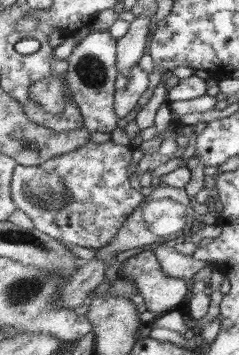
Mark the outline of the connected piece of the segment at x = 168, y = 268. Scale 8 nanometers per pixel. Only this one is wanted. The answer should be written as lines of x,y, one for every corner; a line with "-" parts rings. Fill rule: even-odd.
159,244
152,251
157,255
162,270
170,278
190,280
203,267
215,268
213,261
196,260
193,256
181,254
173,244

